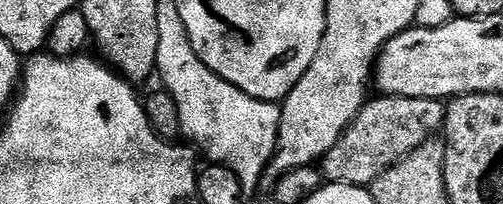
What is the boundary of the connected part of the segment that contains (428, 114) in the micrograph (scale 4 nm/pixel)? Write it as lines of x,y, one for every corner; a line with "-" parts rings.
379,95
368,100
363,110
355,117
355,122
347,128
333,143
333,147
324,155
321,172
324,182
332,185
352,185
353,187
370,187
385,171
389,171
403,157
432,140
442,130
445,105
442,100
433,97
388,97

